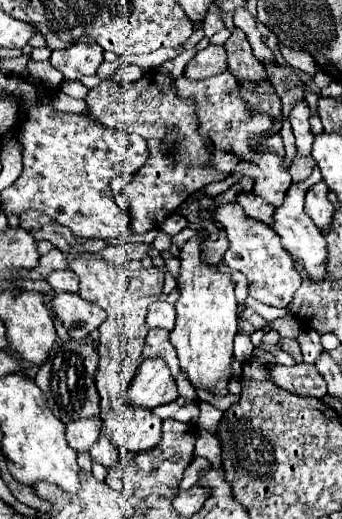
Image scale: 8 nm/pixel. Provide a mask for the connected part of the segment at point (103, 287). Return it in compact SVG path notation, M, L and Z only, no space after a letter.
M26 210L22 212L22 224L24 230L32 232L38 240L48 240L64 252L68 268L80 278L80 296L88 302L98 304L106 310L108 318L98 328L98 372L96 372L96 388L100 394L100 418L104 422L104 430L108 430L108 436L116 444L116 448L128 448L130 452L150 450L160 440L160 426L162 420L152 414L152 410L134 406L128 400L128 388L136 376L136 370L142 362L142 348L144 338L148 334L146 328L146 310L152 302L156 302L162 294L164 286L164 274L160 274L156 268L138 270L132 272L122 264L110 264L98 258L92 252L84 252L78 238L62 224L54 222L50 216L38 210Z

